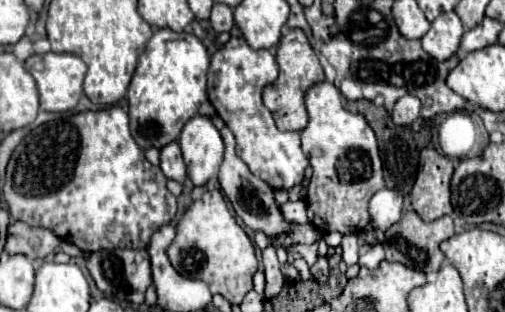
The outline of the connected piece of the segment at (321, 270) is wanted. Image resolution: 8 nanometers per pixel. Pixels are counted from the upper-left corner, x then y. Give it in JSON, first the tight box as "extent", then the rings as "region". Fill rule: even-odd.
{"extent":[312,258,328,284],"region":[[[318,258],[318,262],[312,266],[312,274],[314,274],[314,280],[324,284],[328,280],[328,260],[326,258]]]}

